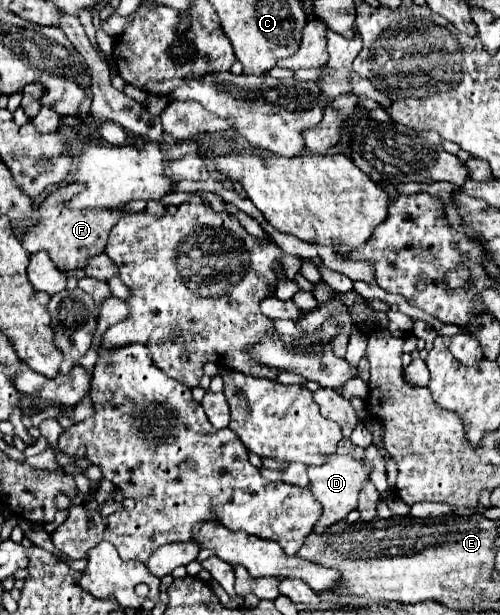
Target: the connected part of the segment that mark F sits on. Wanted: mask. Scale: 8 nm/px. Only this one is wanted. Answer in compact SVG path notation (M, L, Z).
M65 184L65 186L57 186L41 204L39 210L43 212L43 216L33 224L27 226L23 236L21 236L21 244L29 254L37 254L39 250L45 250L49 254L49 258L53 260L53 264L61 270L61 272L73 272L73 270L83 270L87 260L93 256L99 256L101 252L105 252L107 246L107 236L109 230L113 228L113 224L117 224L117 220L121 218L121 208L105 208L105 210L67 210L63 206L63 202L67 202L73 194L81 192L83 188L77 184Z

